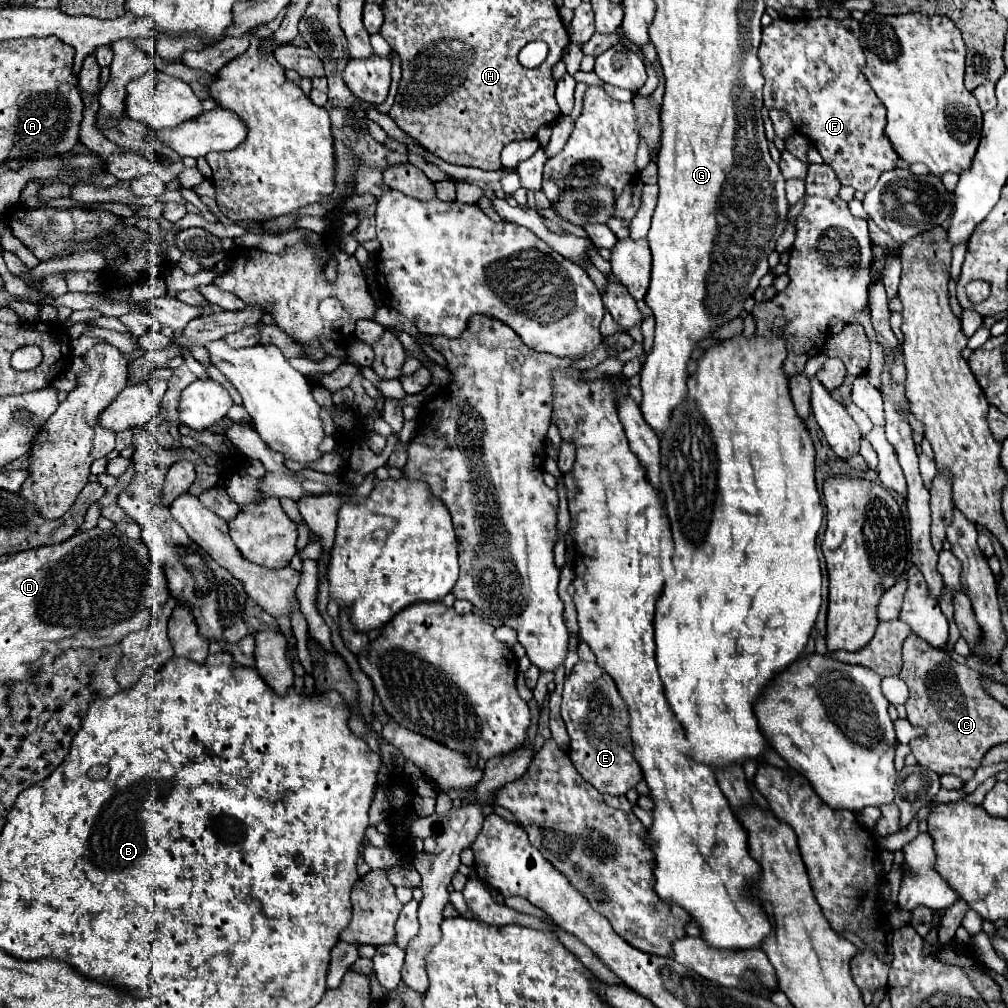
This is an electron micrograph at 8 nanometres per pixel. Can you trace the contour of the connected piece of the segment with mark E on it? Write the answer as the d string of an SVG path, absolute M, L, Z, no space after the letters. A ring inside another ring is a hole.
M579 660L565 678L561 718L567 726L571 744L569 758L577 772L599 792L625 794L643 778L633 758L633 742L629 736L629 712L619 696L611 676L595 662Z

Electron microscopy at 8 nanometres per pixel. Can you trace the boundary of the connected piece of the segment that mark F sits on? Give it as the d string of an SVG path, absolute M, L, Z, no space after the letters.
M801 18L801 20L775 20L771 26L763 28L763 38L759 46L759 58L765 76L765 108L785 110L791 120L799 120L799 132L813 144L817 144L823 160L835 170L841 184L853 186L855 190L871 190L879 176L895 168L897 154L885 136L885 106L879 102L873 88L863 76L863 48L859 44L861 26L855 18L835 20L835 18Z

